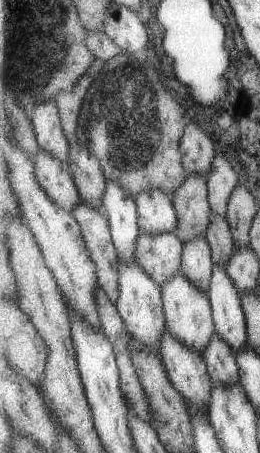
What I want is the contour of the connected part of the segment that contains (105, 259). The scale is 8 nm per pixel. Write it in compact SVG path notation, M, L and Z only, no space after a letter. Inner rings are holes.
M84 199L78 203L73 213L82 227L87 246L98 267L98 284L101 286L110 301L118 305L120 297L120 267L118 251L112 239L112 230L107 214L96 211Z

